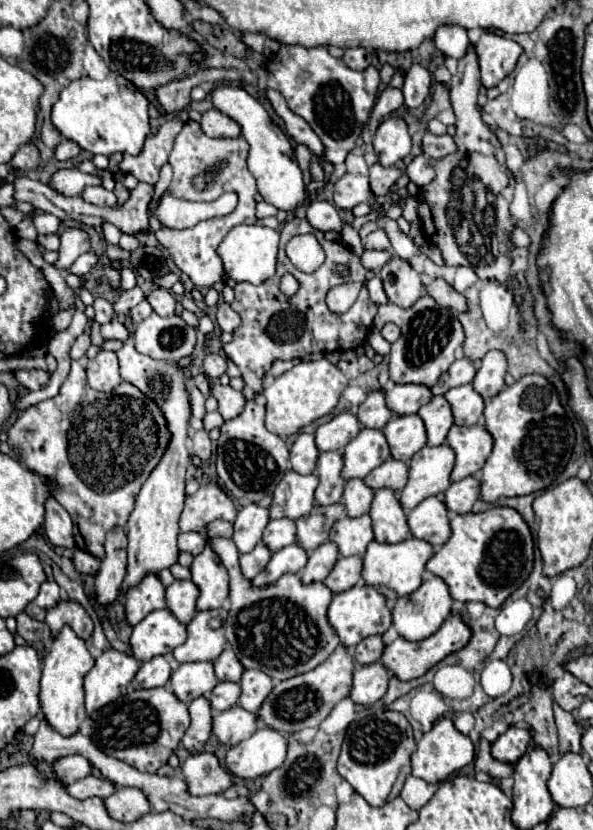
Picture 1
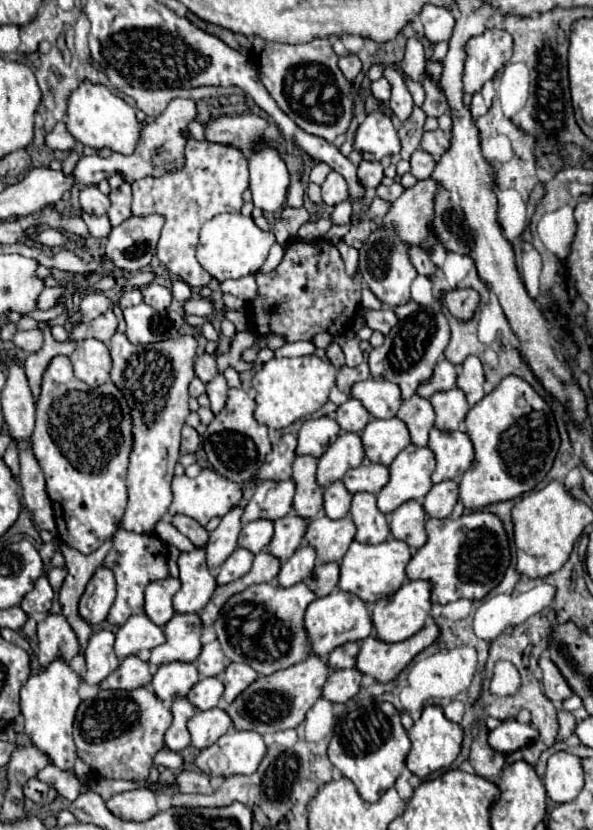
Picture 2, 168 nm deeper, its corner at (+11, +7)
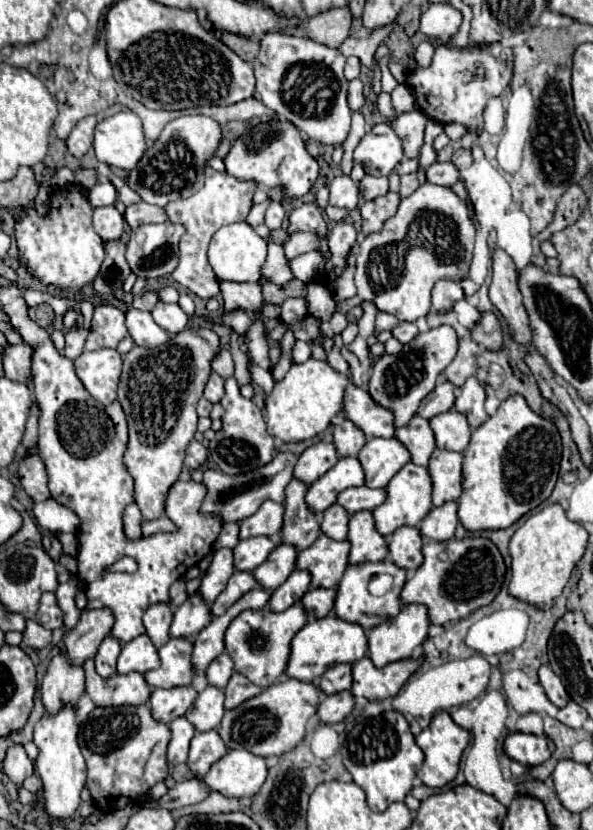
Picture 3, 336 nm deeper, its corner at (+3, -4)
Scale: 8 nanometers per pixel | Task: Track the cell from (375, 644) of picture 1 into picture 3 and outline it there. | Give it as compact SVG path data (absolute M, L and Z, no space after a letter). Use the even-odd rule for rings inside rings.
M333 664L333 668L329 668L319 680L319 688L325 694L337 694L349 690L351 686L353 686L353 664Z

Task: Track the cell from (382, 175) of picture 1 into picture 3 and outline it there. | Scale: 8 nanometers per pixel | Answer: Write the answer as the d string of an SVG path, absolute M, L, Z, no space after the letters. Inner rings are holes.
M365 176L359 184L361 194L365 200L375 200L383 194L387 194L387 178L385 176Z

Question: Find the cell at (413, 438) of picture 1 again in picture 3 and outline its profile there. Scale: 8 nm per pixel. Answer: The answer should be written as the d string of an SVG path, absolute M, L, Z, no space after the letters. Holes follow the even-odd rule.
M369 438L359 452L359 462L365 470L365 486L385 488L409 460L409 450L397 438Z

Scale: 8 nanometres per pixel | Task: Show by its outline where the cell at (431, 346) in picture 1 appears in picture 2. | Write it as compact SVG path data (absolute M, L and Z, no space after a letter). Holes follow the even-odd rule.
M413 301L395 307L395 313L399 323L385 337L385 343L369 353L369 371L377 381L399 385L401 399L407 401L417 391L417 387L433 375L437 359L443 355L449 343L449 323L439 307L423 307Z

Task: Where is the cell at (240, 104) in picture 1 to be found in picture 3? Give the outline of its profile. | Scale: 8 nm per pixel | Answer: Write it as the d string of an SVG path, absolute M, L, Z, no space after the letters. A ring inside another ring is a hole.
M273 200L273 202L269 204L269 208L267 208L267 214L265 214L265 224L267 224L267 228L269 228L269 230L279 228L281 222L283 222L283 216L285 216L283 204L277 202L277 200Z

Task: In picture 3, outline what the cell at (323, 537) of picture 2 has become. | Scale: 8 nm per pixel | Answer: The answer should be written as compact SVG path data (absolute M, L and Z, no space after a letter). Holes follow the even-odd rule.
M321 534L305 552L299 552L297 566L311 572L311 584L319 588L335 588L349 564L349 542L329 540Z

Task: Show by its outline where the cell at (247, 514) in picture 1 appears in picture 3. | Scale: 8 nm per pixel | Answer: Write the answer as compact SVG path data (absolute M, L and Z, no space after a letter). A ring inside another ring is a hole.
M221 548L215 552L213 556L213 562L207 570L207 574L203 576L201 580L201 586L199 586L199 594L209 602L213 604L215 598L223 592L223 588L227 586L227 580L229 576L233 574L235 570L235 564L233 564L233 550L231 548Z

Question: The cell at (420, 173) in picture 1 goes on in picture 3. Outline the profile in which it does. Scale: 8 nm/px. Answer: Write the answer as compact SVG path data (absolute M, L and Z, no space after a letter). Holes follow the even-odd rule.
M435 162L425 170L427 182L439 186L451 186L459 180L459 170L451 162Z

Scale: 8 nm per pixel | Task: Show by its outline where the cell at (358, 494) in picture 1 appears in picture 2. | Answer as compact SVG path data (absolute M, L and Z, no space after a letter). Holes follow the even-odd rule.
M343 481L331 483L323 493L323 509L329 519L343 519L349 515L349 501L351 493L345 489Z

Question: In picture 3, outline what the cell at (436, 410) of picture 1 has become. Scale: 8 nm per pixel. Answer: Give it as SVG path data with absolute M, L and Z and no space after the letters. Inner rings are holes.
M413 416L403 428L397 428L395 438L401 440L411 452L411 460L419 466L427 466L431 452L435 450L435 436L429 422L423 416Z

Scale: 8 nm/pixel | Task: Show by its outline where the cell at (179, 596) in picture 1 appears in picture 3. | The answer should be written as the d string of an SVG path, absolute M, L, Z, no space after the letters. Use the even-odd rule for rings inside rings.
M153 604L143 614L143 624L147 636L153 640L157 648L161 648L169 636L169 624L173 622L173 610L169 604Z

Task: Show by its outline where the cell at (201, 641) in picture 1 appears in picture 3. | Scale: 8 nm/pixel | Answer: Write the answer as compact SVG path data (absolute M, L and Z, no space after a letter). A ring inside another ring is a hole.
M171 638L165 646L159 648L161 666L149 670L145 680L155 688L173 688L187 686L195 676L193 668L193 642L189 638Z

